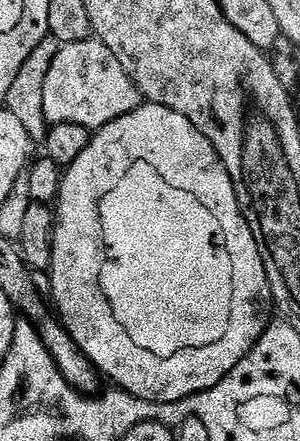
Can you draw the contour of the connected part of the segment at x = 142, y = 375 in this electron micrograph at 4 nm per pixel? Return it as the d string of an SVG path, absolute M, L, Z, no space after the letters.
M143 103L129 115L121 115L121 119L113 119L113 123L109 123L104 129L98 130L92 136L89 147L85 147L85 151L81 151L80 157L73 164L66 166L57 208L55 209L53 263L49 270L49 276L51 276L51 293L55 296L56 307L59 308L57 316L63 322L63 326L69 331L71 338L77 343L79 350L94 363L96 369L99 370L106 380L108 377L111 383L114 383L118 388L124 389L127 393L133 393L137 399L145 399L147 402L157 405L180 401L186 397L197 395L206 389L217 387L217 383L221 383L221 379L225 379L225 375L229 375L233 371L233 367L237 367L237 363L241 363L241 359L245 359L245 355L259 342L260 335L266 331L268 325L273 320L273 314L271 314L271 309L273 313L273 298L271 295L271 284L267 281L265 263L261 259L261 251L257 247L257 239L253 239L253 231L249 231L249 223L243 218L243 212L239 206L239 200L235 194L231 176L229 171L225 171L225 163L217 155L213 143L209 143L209 139L205 139L205 135L201 135L201 131L197 131L197 127L193 123L189 123L189 119L185 119L185 115L177 115L177 111L173 111L164 105Z

